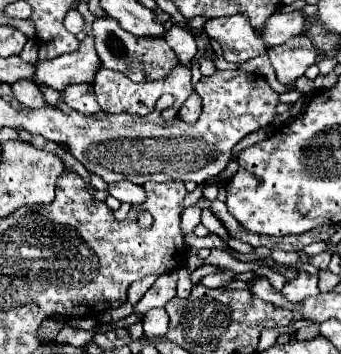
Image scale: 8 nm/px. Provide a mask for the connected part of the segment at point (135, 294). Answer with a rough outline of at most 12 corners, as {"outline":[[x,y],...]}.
{"outline":[[144,277],[130,285],[128,303],[136,303],[158,277]]}

